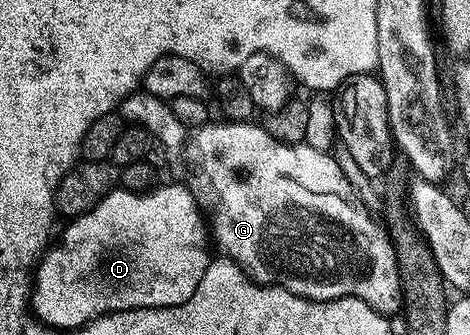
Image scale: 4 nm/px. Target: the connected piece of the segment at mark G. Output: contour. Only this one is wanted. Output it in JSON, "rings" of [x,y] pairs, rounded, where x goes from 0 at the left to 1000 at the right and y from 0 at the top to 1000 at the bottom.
{"rings":[[[294,266],[281,272],[253,322],[253,340],[268,370],[289,373],[306,382],[319,406],[343,424],[351,463],[360,472],[360,499],[368,507],[366,531],[374,543],[400,558],[402,573],[415,588],[421,618],[440,645],[443,675],[449,681],[449,713],[455,728],[472,737],[477,758],[496,782],[506,785],[530,824],[545,833],[557,851],[587,851],[611,863],[621,881],[643,881],[647,893],[668,893],[685,904],[698,893],[736,893],[738,884],[781,899],[789,922],[821,946],[836,946],[836,937],[855,925],[853,842],[849,839],[849,803],[845,800],[845,758],[836,740],[836,722],[815,678],[806,678],[791,654],[787,621],[777,615],[762,582],[751,573],[751,555],[730,528],[730,504],[711,481],[706,460],[672,451],[649,424],[632,430],[609,430],[602,421],[577,409],[564,391],[562,376],[545,364],[489,367],[485,361],[447,361],[430,379],[391,379],[372,349],[366,316],[353,299],[323,284],[319,272]]]}

